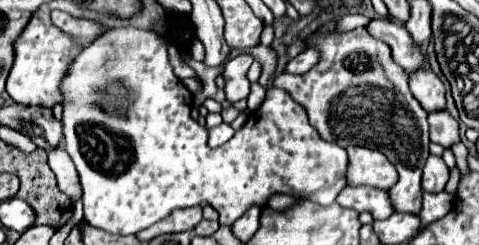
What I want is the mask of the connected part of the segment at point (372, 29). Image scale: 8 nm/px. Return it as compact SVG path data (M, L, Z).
M373 19L367 25L367 31L375 37L385 41L391 51L397 65L401 65L407 73L413 73L417 69L425 69L425 53L421 47L413 47L413 39L409 39L409 31L401 27L397 21L385 21L385 19Z

